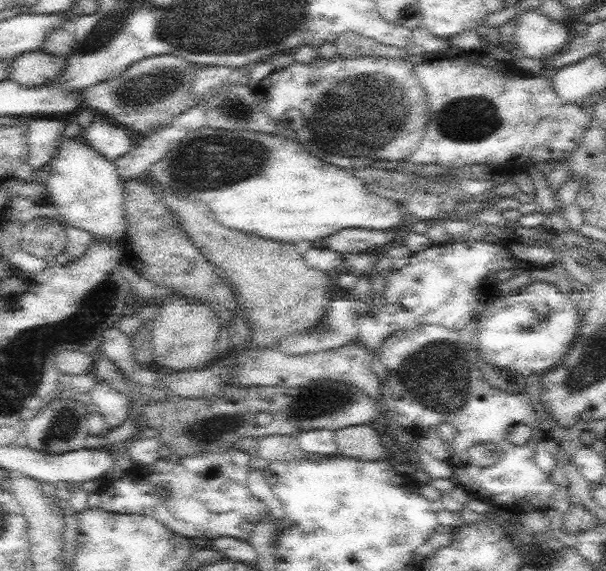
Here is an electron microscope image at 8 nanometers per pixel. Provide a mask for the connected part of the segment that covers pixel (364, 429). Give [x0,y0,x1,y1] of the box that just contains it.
[335,425,386,458]

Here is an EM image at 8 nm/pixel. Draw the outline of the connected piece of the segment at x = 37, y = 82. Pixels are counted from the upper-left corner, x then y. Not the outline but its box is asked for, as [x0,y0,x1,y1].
[10,50,68,88]

